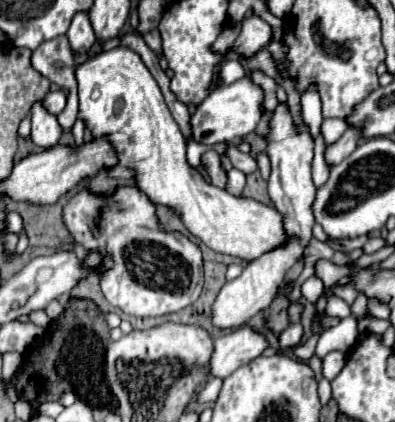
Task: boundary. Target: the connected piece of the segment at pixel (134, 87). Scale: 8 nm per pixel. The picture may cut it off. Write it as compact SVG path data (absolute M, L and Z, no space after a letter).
M116 46L112 50L96 54L86 64L80 64L76 68L76 80L80 100L78 118L82 118L88 124L92 136L110 138L110 142L116 146L120 154L120 164L134 168L138 172L140 190L144 190L144 194L148 194L154 202L178 210L182 214L186 228L194 236L198 236L208 248L220 254L236 256L244 262L252 262L252 258L260 258L260 254L268 254L268 250L276 250L276 246L286 246L290 242L290 236L284 230L284 216L274 206L220 190L208 184L194 168L186 164L186 138L176 126L156 80L152 78L142 58L134 50L128 50L128 46Z

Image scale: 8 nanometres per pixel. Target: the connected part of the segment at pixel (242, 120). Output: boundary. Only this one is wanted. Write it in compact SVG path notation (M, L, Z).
M242 78L230 86L218 86L206 96L204 102L196 106L196 112L190 116L192 140L204 146L214 146L218 142L232 142L256 130L260 122L260 106L264 92L250 78Z

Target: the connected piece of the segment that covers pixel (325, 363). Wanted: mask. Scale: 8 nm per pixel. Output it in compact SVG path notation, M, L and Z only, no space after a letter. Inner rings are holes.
M330 352L324 360L322 360L322 372L326 380L334 380L336 374L344 368L346 364L346 354L344 352Z

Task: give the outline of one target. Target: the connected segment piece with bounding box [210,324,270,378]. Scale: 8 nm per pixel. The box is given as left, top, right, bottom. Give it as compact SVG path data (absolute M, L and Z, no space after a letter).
M244 324L214 342L210 372L212 376L226 378L240 366L246 366L248 362L260 358L268 346L270 344L262 332L256 332Z

